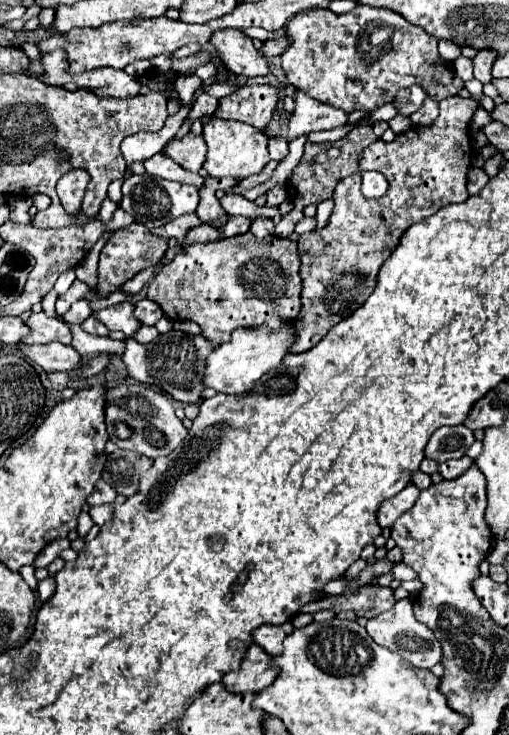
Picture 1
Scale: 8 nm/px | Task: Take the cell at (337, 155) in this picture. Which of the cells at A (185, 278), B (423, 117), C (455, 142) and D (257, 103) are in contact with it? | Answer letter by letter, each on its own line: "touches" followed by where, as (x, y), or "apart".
A: touches (281, 236)
B: apart
C: touches (354, 173)
D: apart

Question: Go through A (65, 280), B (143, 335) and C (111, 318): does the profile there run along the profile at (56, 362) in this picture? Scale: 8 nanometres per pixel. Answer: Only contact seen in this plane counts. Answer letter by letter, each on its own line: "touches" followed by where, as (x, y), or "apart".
A: apart
B: apart
C: apart

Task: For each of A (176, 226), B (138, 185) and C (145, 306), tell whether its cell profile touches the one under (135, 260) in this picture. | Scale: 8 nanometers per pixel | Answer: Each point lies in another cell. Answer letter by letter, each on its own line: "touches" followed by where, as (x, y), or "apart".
A: touches (159, 235)
B: touches (143, 224)
C: apart

